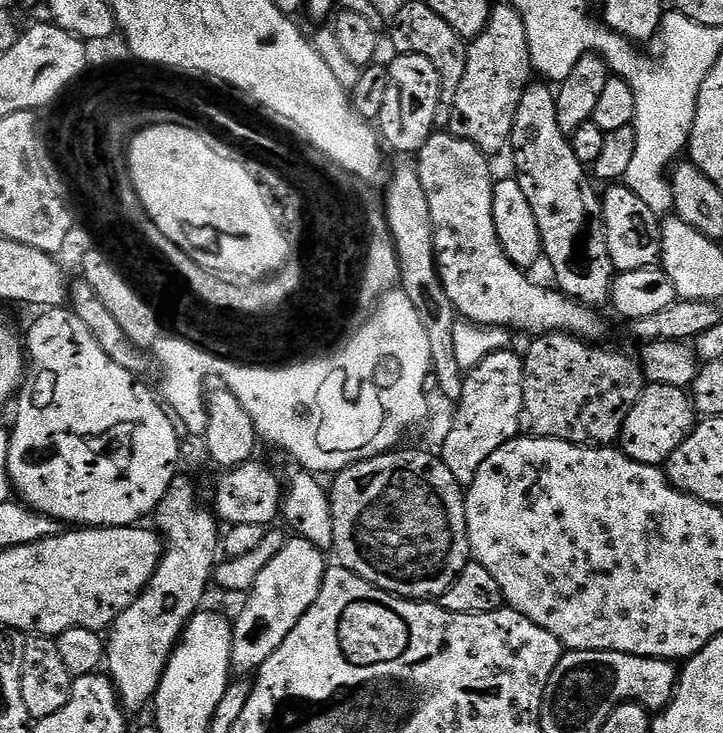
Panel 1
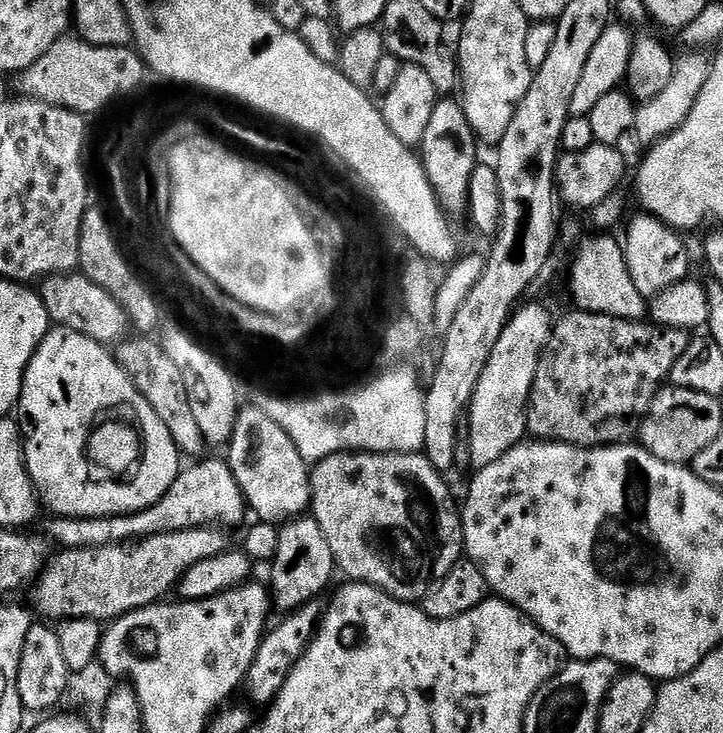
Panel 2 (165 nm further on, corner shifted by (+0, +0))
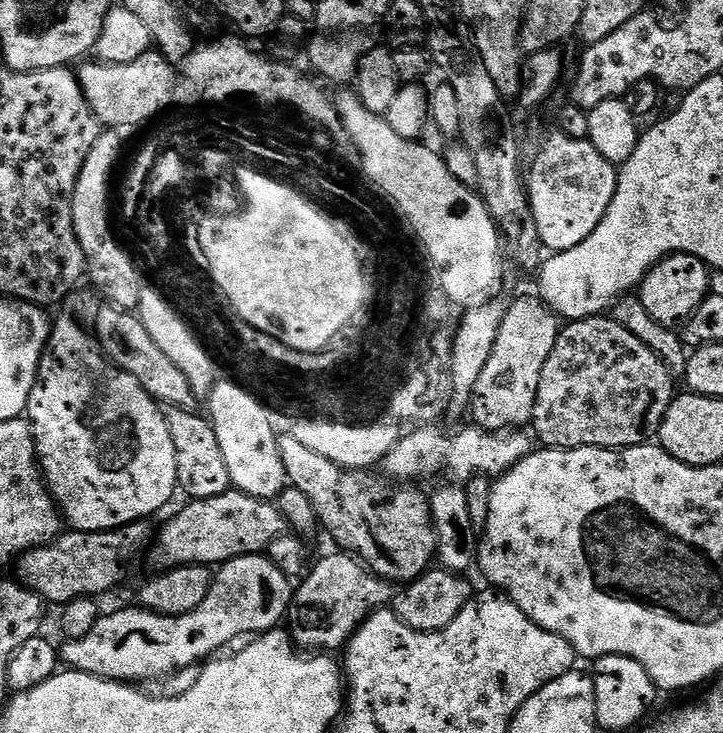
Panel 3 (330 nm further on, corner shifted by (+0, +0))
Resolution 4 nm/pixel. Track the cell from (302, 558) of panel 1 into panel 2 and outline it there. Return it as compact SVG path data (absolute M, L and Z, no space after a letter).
M293 518L280 528L280 541L275 560L271 561L272 584L270 591L275 607L287 614L317 599L320 591L332 580L337 571L334 554L330 554L330 542L322 534L322 526L314 518Z

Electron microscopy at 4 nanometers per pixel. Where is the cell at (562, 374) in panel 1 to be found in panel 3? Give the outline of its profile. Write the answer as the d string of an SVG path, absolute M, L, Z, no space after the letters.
M607 315L591 316L585 320L565 323L560 338L552 351L536 399L534 429L544 438L543 443L553 448L633 448L655 441L666 412L678 389L672 385L674 373L654 354L652 345L642 342L618 321Z

